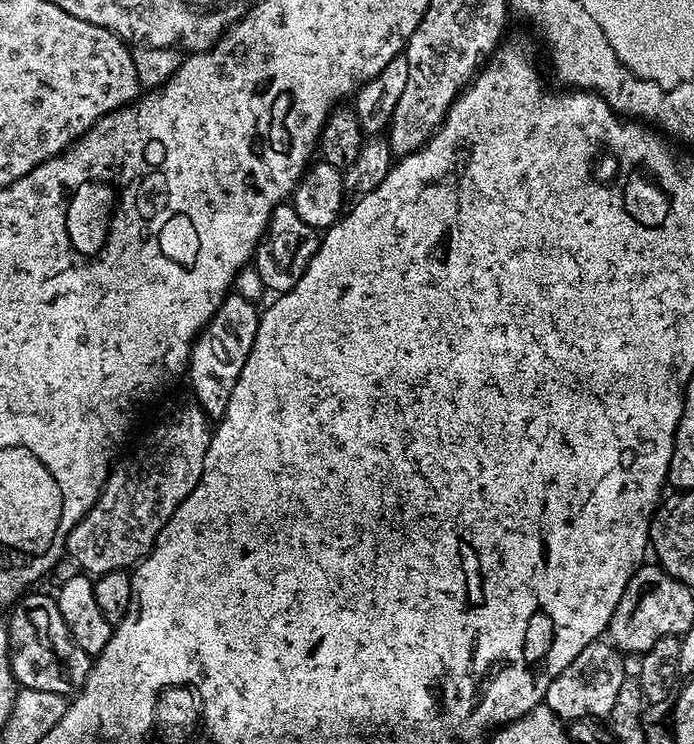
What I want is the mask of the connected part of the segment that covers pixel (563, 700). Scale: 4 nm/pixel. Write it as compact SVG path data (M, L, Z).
M596 640L586 646L586 650L582 650L582 654L578 654L578 658L574 658L574 662L570 662L570 666L566 666L558 678L554 678L554 682L550 682L550 690L546 690L544 695L544 704L565 722L606 718L610 710L614 710L618 690L622 690L622 682L626 678L623 659L625 657L611 643Z

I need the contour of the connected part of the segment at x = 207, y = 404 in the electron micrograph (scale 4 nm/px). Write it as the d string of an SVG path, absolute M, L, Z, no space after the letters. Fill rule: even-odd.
M230 294L218 306L214 318L200 331L196 343L192 345L192 358L186 369L187 379L192 379L195 403L212 418L223 417L230 402L230 394L242 374L242 366L254 346L258 334L261 309L253 301Z

